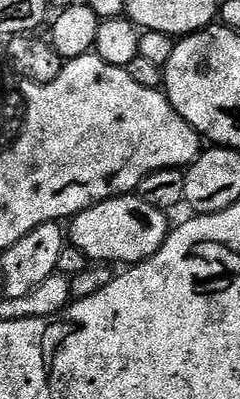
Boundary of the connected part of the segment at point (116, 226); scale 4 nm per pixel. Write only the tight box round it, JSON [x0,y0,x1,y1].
[70,196,170,267]

